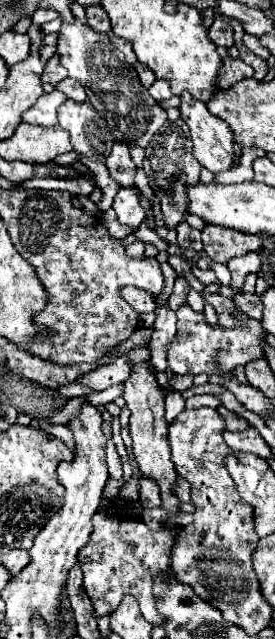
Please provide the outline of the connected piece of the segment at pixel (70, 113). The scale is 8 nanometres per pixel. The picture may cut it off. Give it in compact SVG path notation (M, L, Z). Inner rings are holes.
M66 100L58 108L58 120L60 126L70 132L70 142L76 152L90 160L106 160L114 138L100 112L94 112L88 102Z

